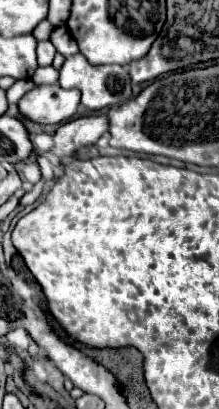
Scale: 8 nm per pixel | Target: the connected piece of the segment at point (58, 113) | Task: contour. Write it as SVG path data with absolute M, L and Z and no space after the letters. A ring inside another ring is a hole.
M58 84L36 86L20 102L20 112L40 124L62 124L76 114L80 102L78 90L62 90Z

